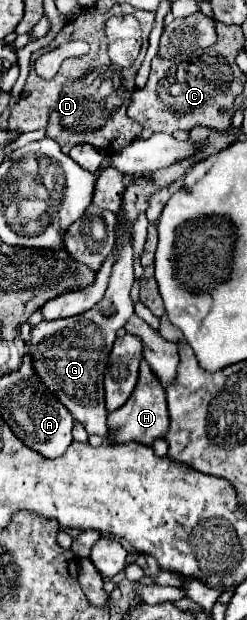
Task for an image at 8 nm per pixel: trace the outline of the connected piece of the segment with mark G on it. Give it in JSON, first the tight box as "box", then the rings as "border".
{"box":[29,236,133,438],"border":[[[125,236],[123,246],[115,250],[115,264],[109,278],[105,296],[91,312],[83,312],[77,318],[61,318],[55,322],[39,322],[31,330],[29,354],[35,362],[37,374],[43,378],[43,384],[53,390],[59,400],[67,406],[77,422],[81,422],[87,434],[97,434],[107,438],[107,408],[103,398],[103,374],[107,366],[107,356],[115,342],[115,332],[125,326],[133,314],[133,302],[129,290],[133,286],[133,248],[131,240]]]}

